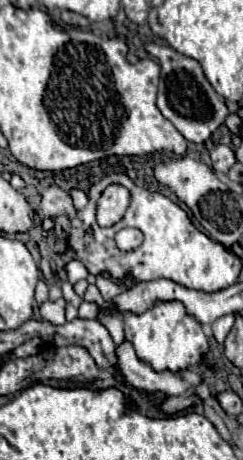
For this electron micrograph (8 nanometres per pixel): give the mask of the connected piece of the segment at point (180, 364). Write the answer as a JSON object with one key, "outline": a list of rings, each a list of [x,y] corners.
{"outline":[[[178,300],[154,302],[154,306],[144,310],[142,314],[124,312],[124,336],[134,346],[138,358],[142,358],[142,362],[158,372],[188,370],[190,366],[202,362],[206,350],[210,348],[202,324],[194,316],[186,314],[186,306],[182,306],[182,302]]]}

